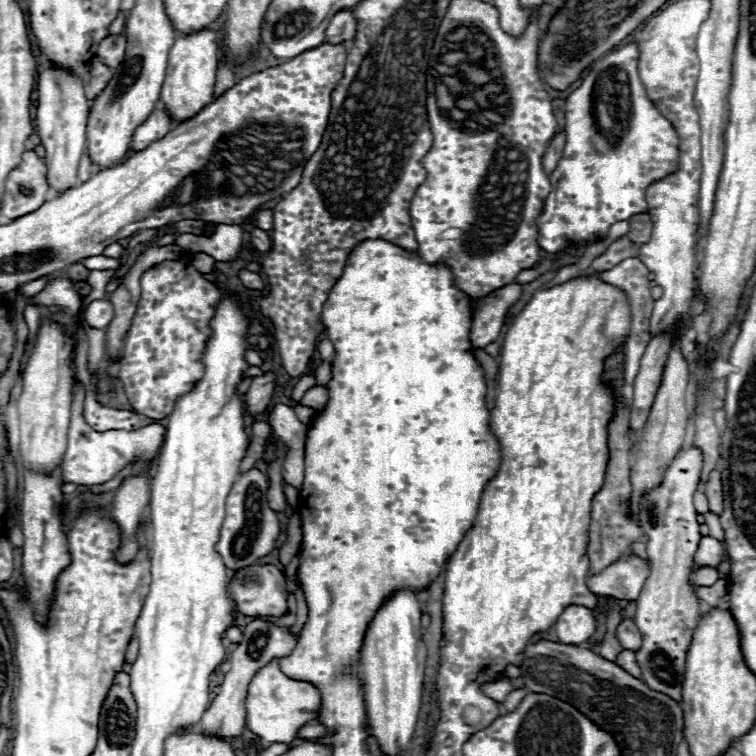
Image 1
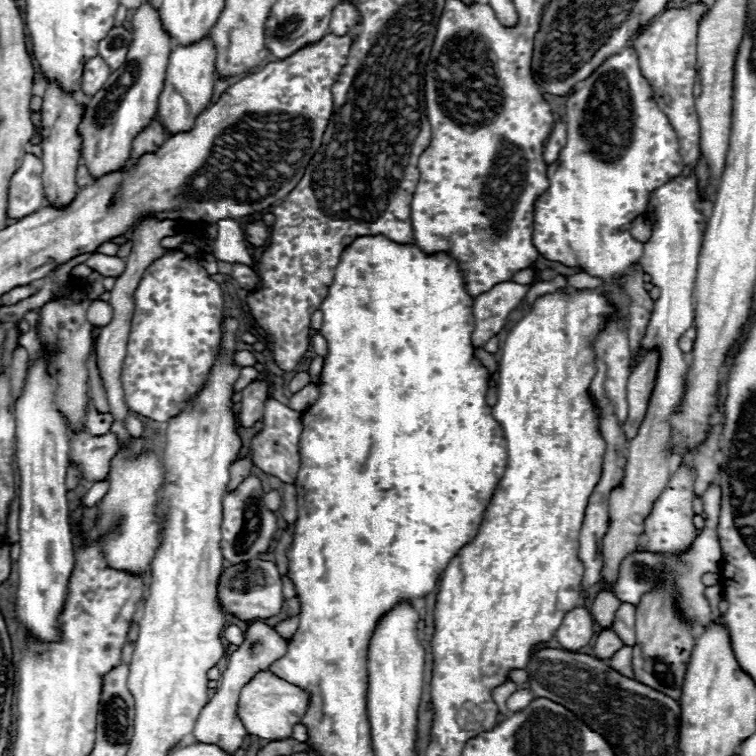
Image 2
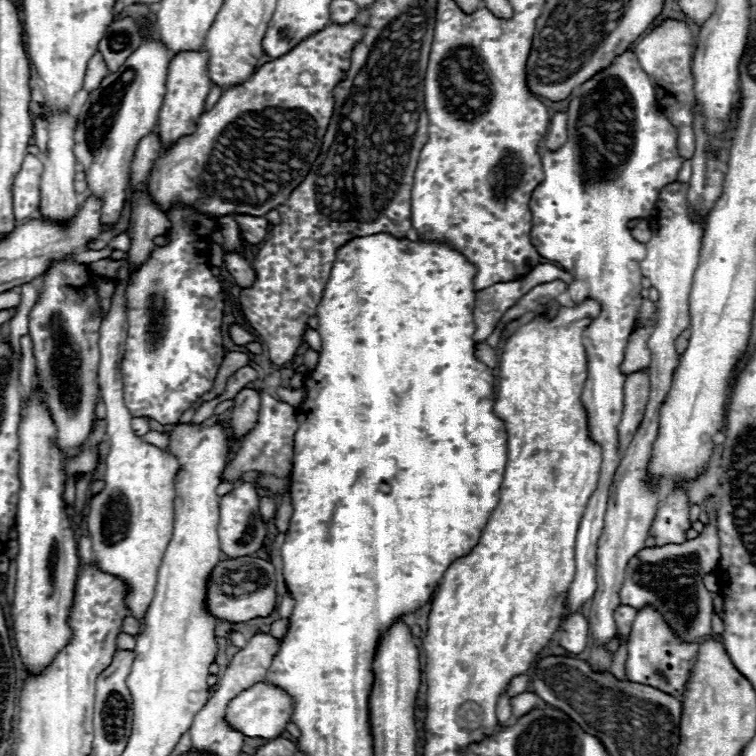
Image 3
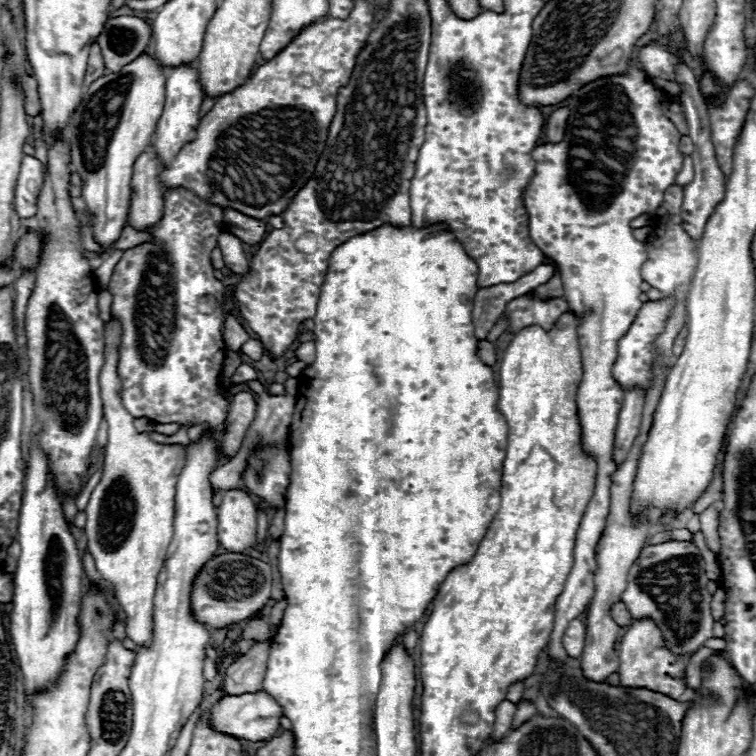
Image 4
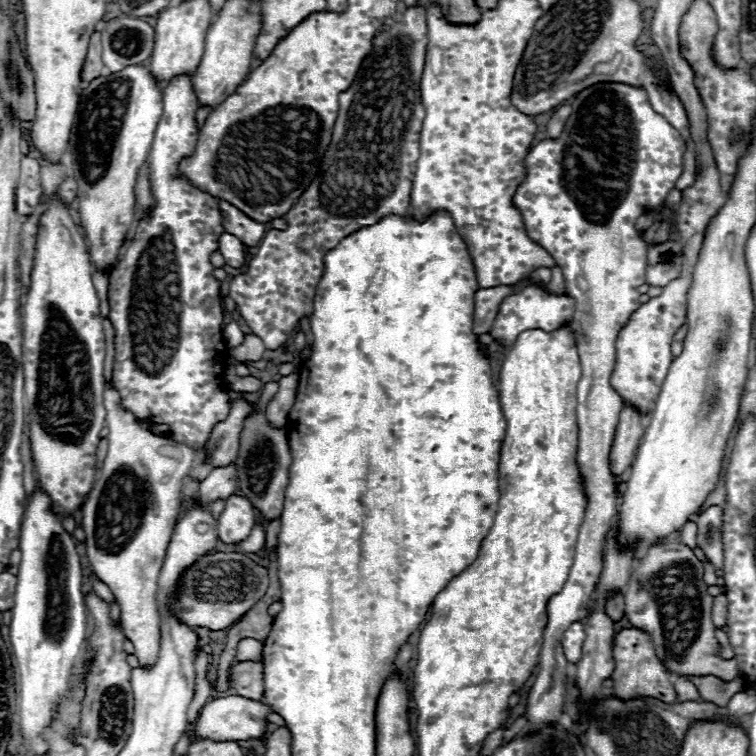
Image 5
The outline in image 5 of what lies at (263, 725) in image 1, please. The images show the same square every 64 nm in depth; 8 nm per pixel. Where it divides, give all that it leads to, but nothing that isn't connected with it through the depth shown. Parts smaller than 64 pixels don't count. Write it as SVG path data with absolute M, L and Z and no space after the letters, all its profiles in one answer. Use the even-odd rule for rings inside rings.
M224 696L208 702L194 726L194 736L210 740L260 740L268 730L268 714L274 712L264 700L252 700L244 696Z

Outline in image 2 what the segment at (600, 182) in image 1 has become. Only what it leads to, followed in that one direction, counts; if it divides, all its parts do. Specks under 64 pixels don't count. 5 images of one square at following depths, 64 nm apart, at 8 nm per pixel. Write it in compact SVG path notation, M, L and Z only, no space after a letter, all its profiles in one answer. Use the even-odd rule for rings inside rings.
M624 48L622 52L608 56L584 82L580 82L576 92L568 96L566 128L568 142L558 160L546 170L550 188L536 200L532 242L544 258L558 260L566 266L580 266L590 276L604 278L604 292L624 308L628 296L620 292L610 278L638 262L642 256L642 242L636 242L628 232L618 232L618 228L632 222L636 216L646 214L650 192L678 176L684 168L678 154L678 136L656 106L652 88L640 72L634 48Z

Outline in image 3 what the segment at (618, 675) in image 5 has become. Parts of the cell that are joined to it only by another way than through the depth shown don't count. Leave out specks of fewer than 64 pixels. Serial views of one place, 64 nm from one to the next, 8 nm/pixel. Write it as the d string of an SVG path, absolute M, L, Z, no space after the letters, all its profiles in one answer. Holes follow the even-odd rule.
M646 606L638 610L636 620L632 624L630 640L626 642L626 646L628 646L626 680L634 680L638 684L650 684L652 688L672 694L674 698L680 698L684 694L684 686L698 648L694 648L694 644L686 644L678 640L678 634L670 628L670 624L664 620L664 616L656 608Z

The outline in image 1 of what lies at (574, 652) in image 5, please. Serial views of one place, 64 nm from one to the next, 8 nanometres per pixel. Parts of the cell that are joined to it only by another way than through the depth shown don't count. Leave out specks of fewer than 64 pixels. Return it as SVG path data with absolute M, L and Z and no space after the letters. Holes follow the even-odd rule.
M572 604L572 606L564 608L564 612L558 616L554 630L562 644L580 646L594 634L594 626L596 626L594 612L586 606Z

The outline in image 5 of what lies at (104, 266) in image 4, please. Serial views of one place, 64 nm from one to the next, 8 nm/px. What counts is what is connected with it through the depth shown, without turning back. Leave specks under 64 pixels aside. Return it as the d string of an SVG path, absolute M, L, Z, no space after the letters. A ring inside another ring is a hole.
M95 271L92 274L92 280L100 300L100 315L103 318L106 318L109 314L109 303L107 295L109 288L109 272Z

